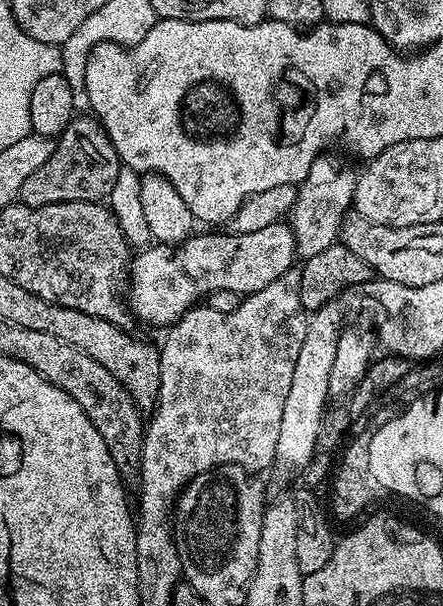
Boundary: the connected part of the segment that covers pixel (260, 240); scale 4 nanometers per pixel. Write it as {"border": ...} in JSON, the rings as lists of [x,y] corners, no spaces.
{"border":[[[288,222],[267,225],[259,233],[224,233],[225,235],[200,235],[194,233],[184,243],[173,245],[150,245],[138,250],[132,256],[127,280],[127,306],[134,316],[153,327],[168,329],[178,323],[187,312],[202,302],[204,295],[213,295],[216,291],[241,291],[242,296],[254,295],[267,289],[271,281],[283,277],[294,266],[293,259],[298,258],[296,241]]]}

